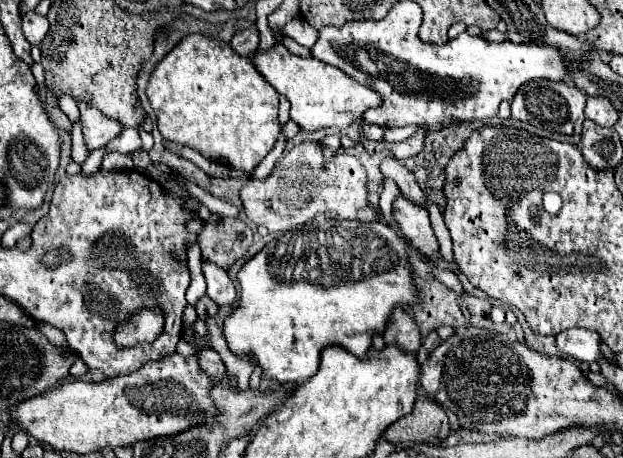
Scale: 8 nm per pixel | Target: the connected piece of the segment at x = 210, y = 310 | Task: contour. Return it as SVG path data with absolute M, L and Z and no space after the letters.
M202 297L202 299L196 303L196 313L198 313L198 319L216 317L216 313L218 313L218 305L216 305L210 297Z

